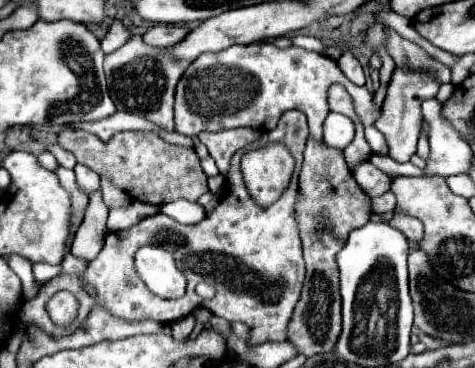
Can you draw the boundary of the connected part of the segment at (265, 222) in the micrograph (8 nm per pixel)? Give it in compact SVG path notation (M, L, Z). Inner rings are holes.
M286 111L274 131L264 131L258 137L256 147L262 147L272 141L282 141L288 145L290 153L296 159L296 171L294 179L288 187L288 191L268 209L256 207L248 191L244 189L244 179L240 173L240 157L242 153L236 151L230 163L228 171L228 187L226 195L216 203L216 207L194 225L182 225L174 221L168 215L152 215L148 219L142 219L138 225L108 233L104 247L100 255L90 263L88 271L80 277L62 275L52 279L50 285L42 287L40 293L34 299L24 301L20 311L20 323L24 327L30 327L36 323L40 329L54 337L70 335L74 331L72 325L68 327L56 327L56 323L46 313L48 299L58 291L70 291L76 295L80 309L78 317L72 323L82 323L92 309L92 305L100 303L112 311L112 315L122 319L154 319L162 323L172 323L180 317L186 317L192 313L194 307L202 305L210 309L214 315L224 317L226 321L242 321L250 327L250 341L252 345L260 345L266 341L286 341L286 327L292 317L294 305L300 297L300 289L304 283L304 259L302 259L302 243L296 223L296 201L298 201L298 171L302 165L302 151L306 145L306 115L300 111ZM142 245L162 245L174 253L178 269L188 277L188 289L184 297L174 301L164 301L150 293L138 275L134 275L134 253ZM208 255L224 255L222 259L232 261L204 261ZM92 283L96 291L96 301L92 295L86 293L84 285ZM198 283L210 283L216 289L216 295L212 299L202 299L196 295ZM26 313L30 313L30 319L26 319Z

